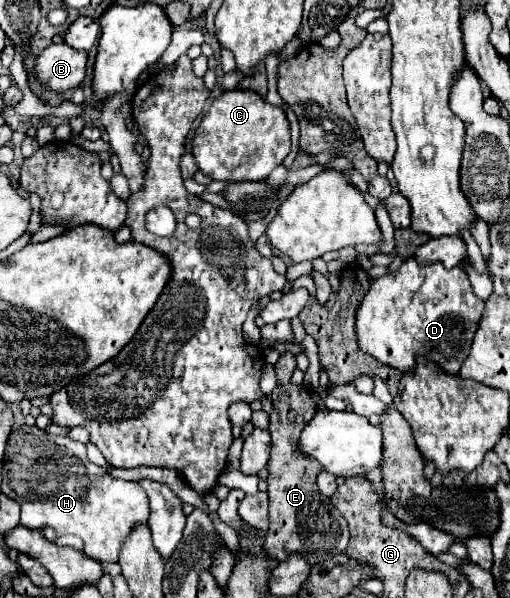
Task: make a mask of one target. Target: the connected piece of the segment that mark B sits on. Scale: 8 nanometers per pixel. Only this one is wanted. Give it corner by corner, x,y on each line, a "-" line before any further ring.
50,44
38,56
34,76
46,90
64,94
80,86
86,74
86,52
76,52
68,44

